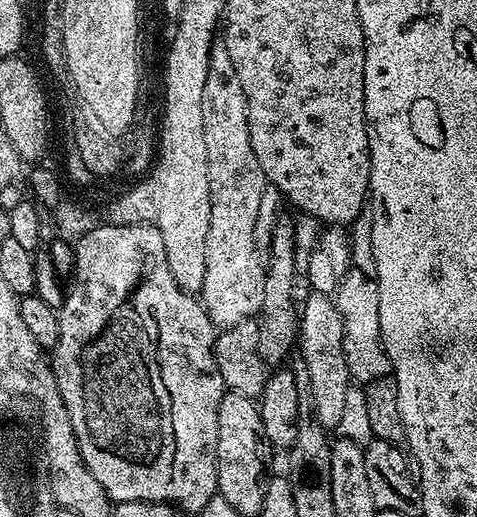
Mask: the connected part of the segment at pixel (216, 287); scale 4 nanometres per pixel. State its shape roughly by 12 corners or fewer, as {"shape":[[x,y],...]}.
{"shape":[[223,45],[202,87],[210,232],[198,298],[212,325],[255,319],[266,179]]}

